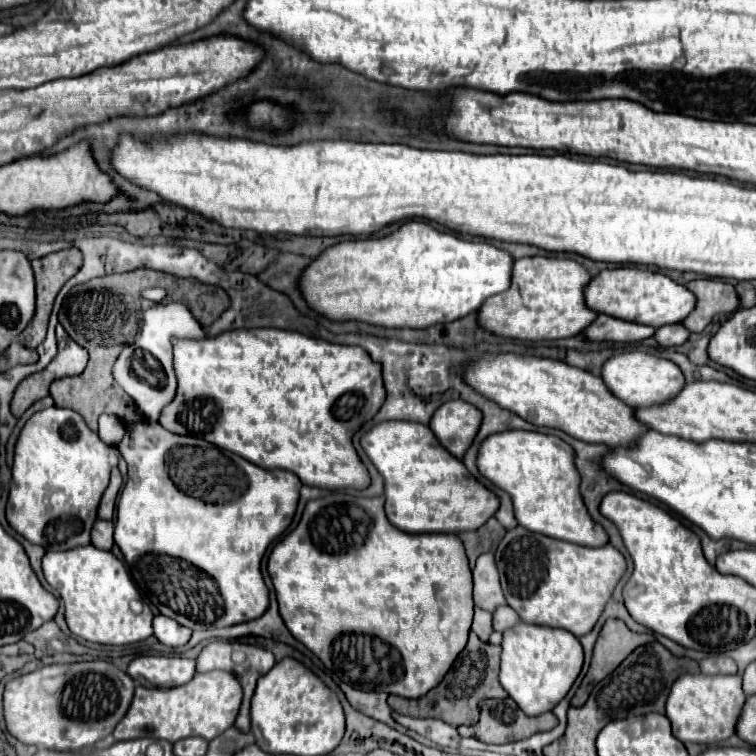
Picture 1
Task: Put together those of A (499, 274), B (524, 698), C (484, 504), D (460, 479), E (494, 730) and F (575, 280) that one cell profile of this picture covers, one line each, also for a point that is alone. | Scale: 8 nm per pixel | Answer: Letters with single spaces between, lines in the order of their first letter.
A
B
C D
E
F

